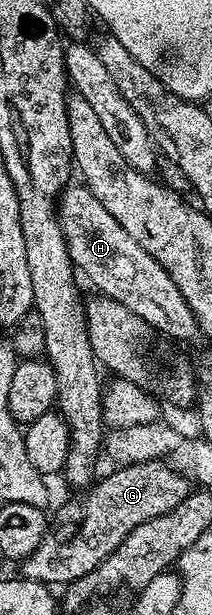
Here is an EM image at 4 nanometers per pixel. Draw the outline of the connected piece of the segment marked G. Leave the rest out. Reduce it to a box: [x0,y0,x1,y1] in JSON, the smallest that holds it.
[21,459,192,585]

